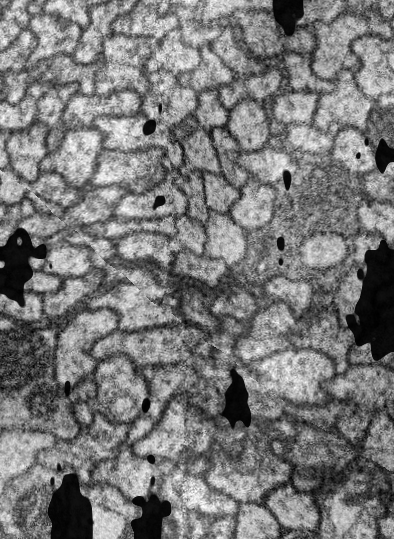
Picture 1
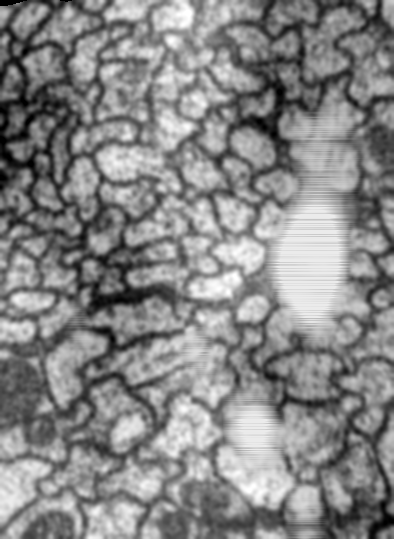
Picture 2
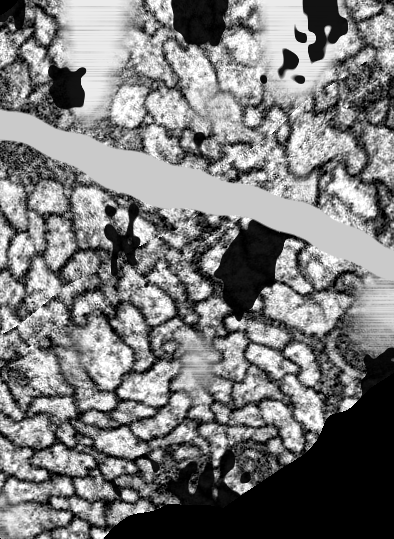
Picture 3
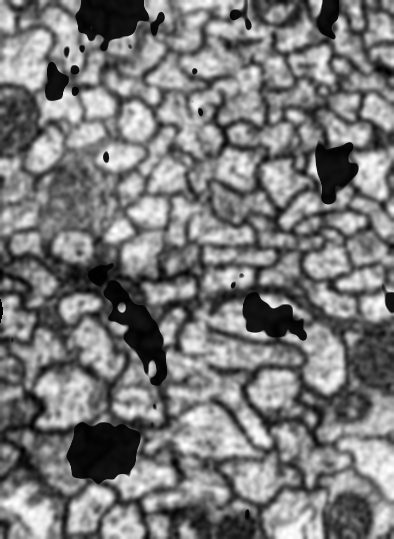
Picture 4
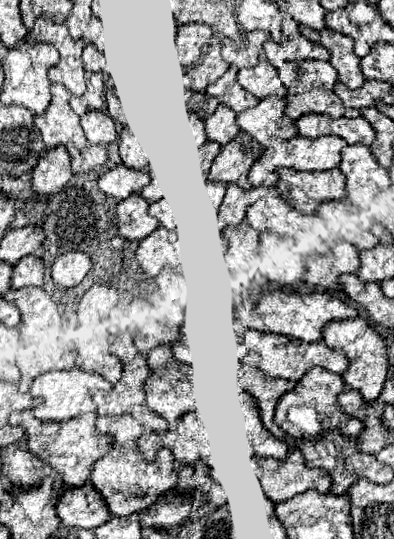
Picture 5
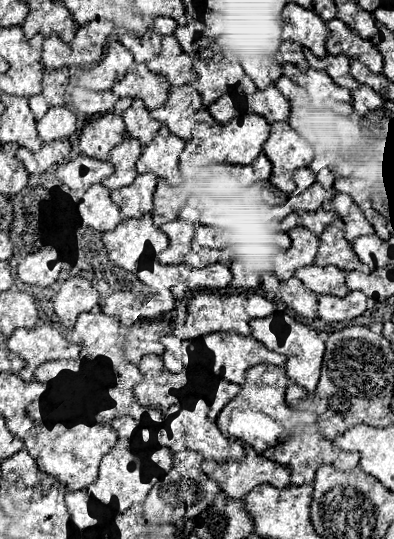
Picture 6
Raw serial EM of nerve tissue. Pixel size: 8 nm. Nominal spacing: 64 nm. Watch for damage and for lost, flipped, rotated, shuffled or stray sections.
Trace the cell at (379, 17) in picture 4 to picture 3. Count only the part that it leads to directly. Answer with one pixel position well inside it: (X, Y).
(76, 533)

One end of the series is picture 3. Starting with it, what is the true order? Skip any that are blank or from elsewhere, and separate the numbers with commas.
3, 6, 2, 5, 1, 4

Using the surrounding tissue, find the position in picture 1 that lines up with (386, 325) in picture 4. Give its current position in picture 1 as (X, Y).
(16, 325)

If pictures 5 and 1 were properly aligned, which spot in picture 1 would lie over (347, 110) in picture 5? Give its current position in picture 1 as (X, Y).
(89, 82)

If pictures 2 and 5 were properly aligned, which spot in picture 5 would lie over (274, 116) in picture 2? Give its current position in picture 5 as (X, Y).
(113, 119)

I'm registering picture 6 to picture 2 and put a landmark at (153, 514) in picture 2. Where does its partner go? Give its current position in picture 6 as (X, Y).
(231, 514)

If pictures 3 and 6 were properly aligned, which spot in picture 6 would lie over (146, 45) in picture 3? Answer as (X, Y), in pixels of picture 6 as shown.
(29, 344)

